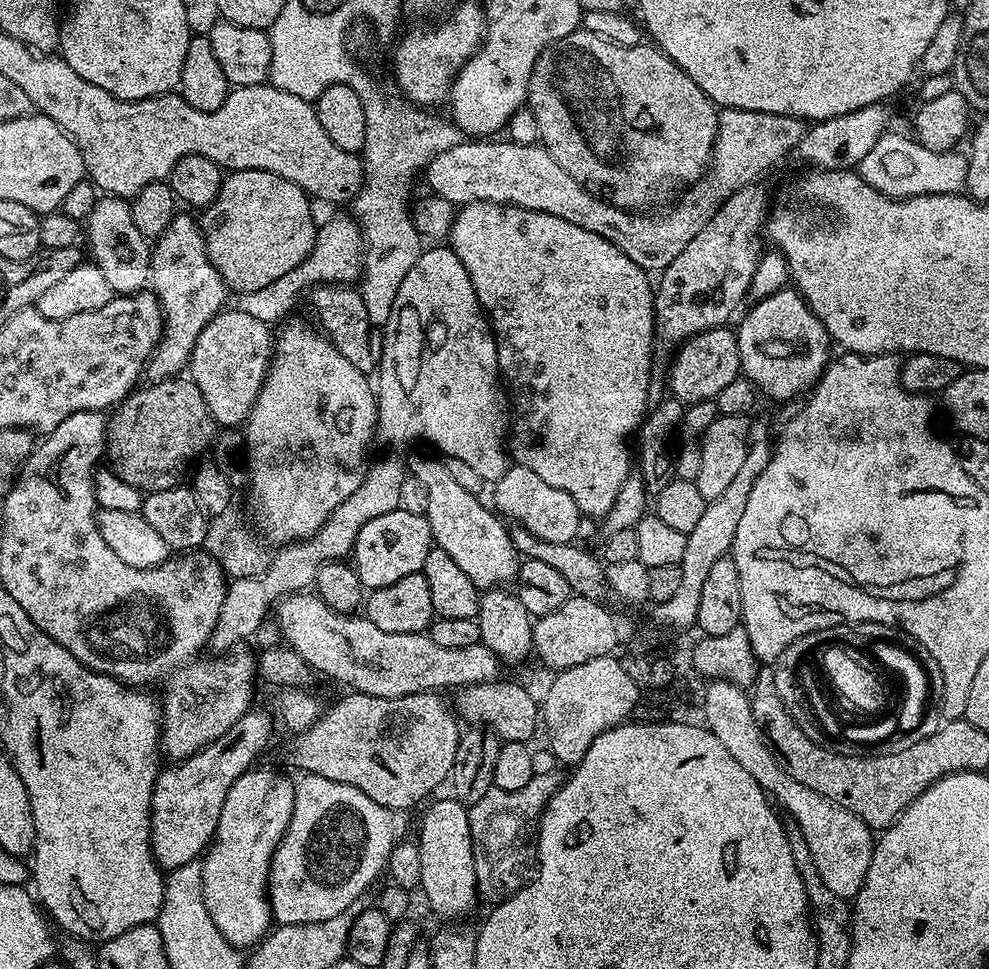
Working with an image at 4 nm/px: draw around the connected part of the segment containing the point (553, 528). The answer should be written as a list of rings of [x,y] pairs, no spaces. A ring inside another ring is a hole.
[[[513,463],[506,470],[506,474],[502,474],[502,478],[495,480],[494,488],[496,488],[495,511],[513,525],[525,527],[530,534],[544,542],[570,544],[579,537],[582,514],[574,498],[570,498],[566,490],[558,490],[542,482],[542,478],[534,474],[534,470],[526,470],[526,466]]]

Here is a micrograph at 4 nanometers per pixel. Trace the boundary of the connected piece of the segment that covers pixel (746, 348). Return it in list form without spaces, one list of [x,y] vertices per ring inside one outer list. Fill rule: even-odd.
[[[787,286],[778,293],[762,298],[747,311],[739,317],[740,328],[735,329],[741,373],[763,395],[765,392],[776,400],[803,397],[815,388],[817,380],[830,363],[830,337],[824,323],[813,314],[804,297],[795,287]]]

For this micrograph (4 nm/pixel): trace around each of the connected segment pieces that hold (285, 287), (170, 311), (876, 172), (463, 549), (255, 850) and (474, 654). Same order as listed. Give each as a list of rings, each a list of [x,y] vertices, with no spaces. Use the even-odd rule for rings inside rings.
[[[351,215],[336,216],[333,220],[326,221],[325,224],[323,221],[317,227],[314,246],[308,257],[298,267],[282,274],[282,278],[270,282],[270,286],[266,286],[262,290],[239,293],[238,307],[241,312],[251,314],[253,318],[258,318],[258,322],[276,326],[289,315],[287,312],[291,310],[292,303],[299,298],[302,288],[311,290],[321,284],[355,285],[362,275],[363,266],[364,238],[359,224]]]
[[[178,214],[174,217],[151,249],[150,288],[156,293],[160,309],[164,311],[164,334],[146,365],[147,379],[152,382],[179,377],[187,369],[198,334],[202,334],[202,330],[225,307],[224,279],[218,270],[214,270],[206,250],[204,233],[200,231],[197,217],[192,216]]]
[[[886,130],[874,142],[874,150],[866,154],[858,165],[862,179],[874,190],[893,200],[905,200],[911,196],[929,196],[930,194],[950,194],[951,196],[964,192],[968,158],[963,151],[935,152],[926,150],[926,146],[907,140],[900,132]]]
[[[432,456],[414,457],[410,472],[416,475],[417,482],[428,491],[428,501],[423,511],[428,517],[435,547],[446,550],[446,554],[454,558],[454,563],[461,570],[466,570],[466,578],[470,578],[476,588],[487,590],[511,585],[520,569],[522,557],[511,541],[505,521],[489,505],[488,509],[479,500],[481,497],[477,493],[459,485],[450,470],[446,470],[443,459]]]
[[[257,767],[239,776],[226,794],[218,830],[202,856],[202,898],[214,926],[241,950],[260,943],[273,923],[268,903],[268,875],[272,859],[294,814],[295,783],[276,772]],[[257,771],[257,772],[256,772]]]
[[[305,590],[295,594],[289,594],[279,601],[278,607],[274,612],[274,620],[280,623],[280,632],[285,636],[287,647],[293,648],[300,655],[308,665],[311,666],[313,673],[324,676],[329,676],[332,680],[337,680],[340,684],[345,684],[345,689],[353,692],[361,692],[362,694],[370,694],[378,698],[402,698],[406,694],[418,694],[419,692],[431,692],[433,690],[444,690],[440,688],[452,688],[451,690],[458,690],[465,684],[485,684],[487,680],[497,679],[501,675],[502,665],[499,658],[492,653],[488,647],[482,643],[474,646],[465,646],[458,650],[450,650],[447,646],[438,646],[423,632],[415,632],[414,634],[386,634],[386,630],[374,626],[374,622],[370,622],[367,615],[364,614],[349,614],[347,612],[335,612],[329,604],[322,602],[322,598],[313,594],[311,591]]]

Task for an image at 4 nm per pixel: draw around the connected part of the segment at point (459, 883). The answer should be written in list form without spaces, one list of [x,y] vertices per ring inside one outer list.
[[[455,798],[447,799],[433,799],[420,822],[418,843],[422,854],[422,878],[419,891],[428,895],[429,906],[444,922],[454,922],[478,901],[478,893],[468,808]]]

